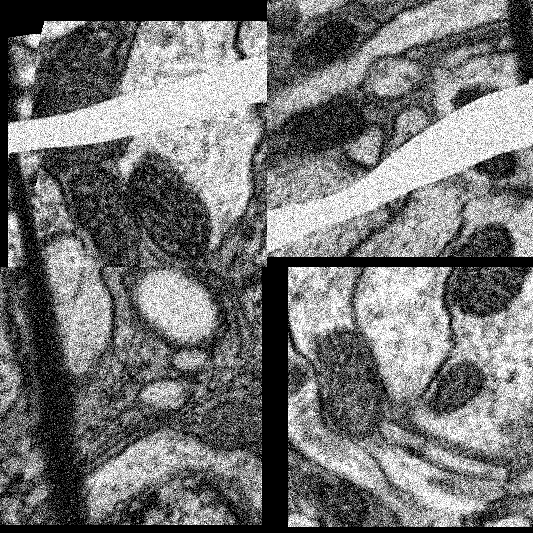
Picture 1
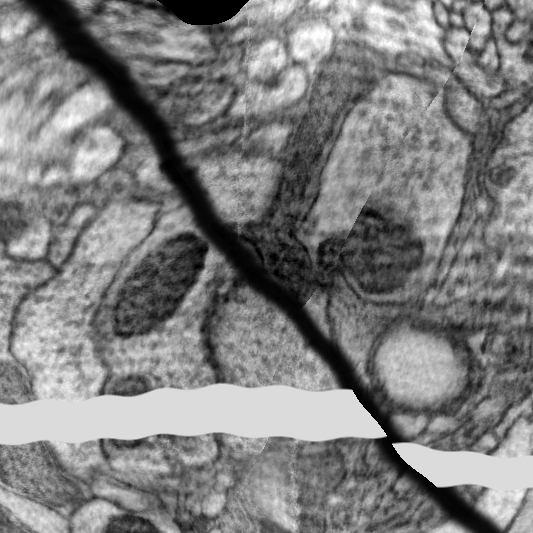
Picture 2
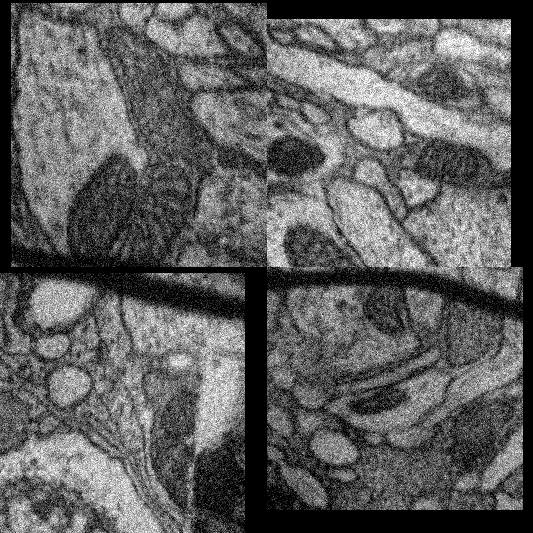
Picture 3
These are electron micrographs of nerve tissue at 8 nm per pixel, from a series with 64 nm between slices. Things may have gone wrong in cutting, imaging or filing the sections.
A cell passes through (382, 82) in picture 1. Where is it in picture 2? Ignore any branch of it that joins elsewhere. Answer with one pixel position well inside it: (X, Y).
(96, 153)

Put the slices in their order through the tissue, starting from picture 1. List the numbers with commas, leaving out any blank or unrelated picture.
1, 3, 2

